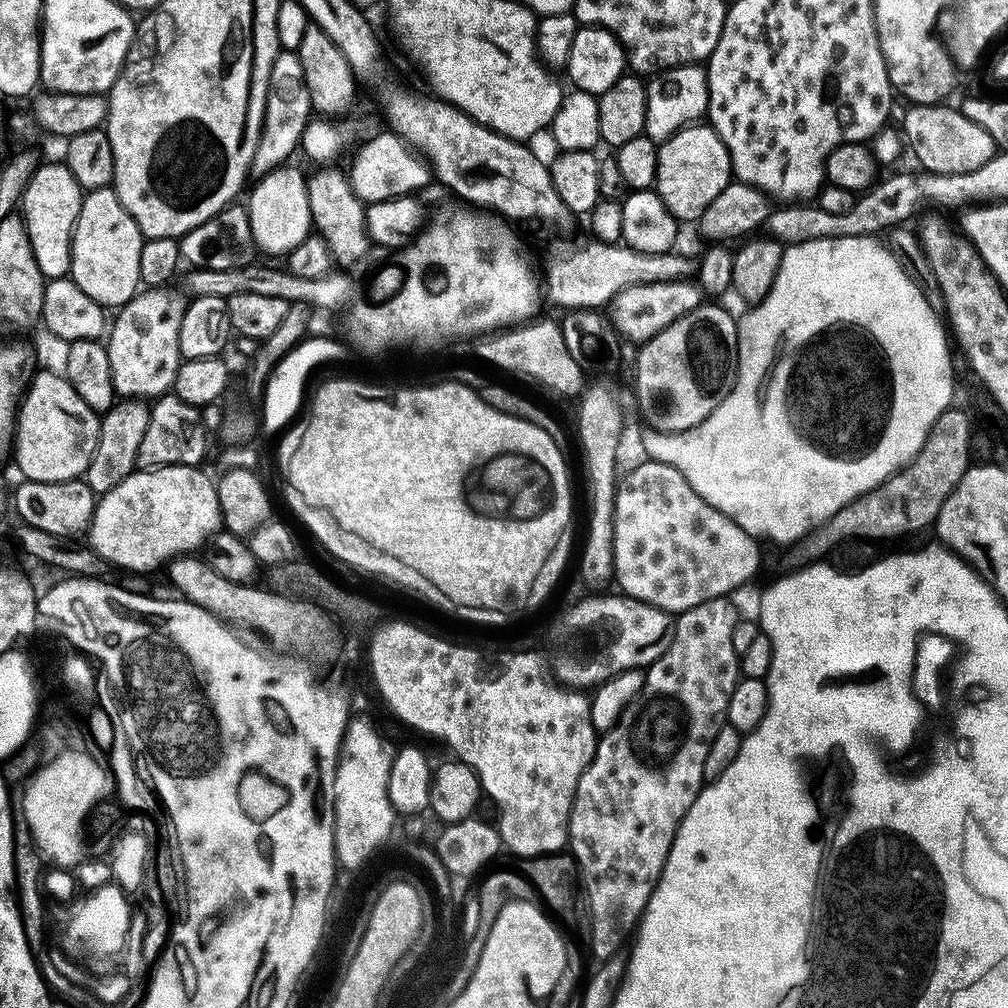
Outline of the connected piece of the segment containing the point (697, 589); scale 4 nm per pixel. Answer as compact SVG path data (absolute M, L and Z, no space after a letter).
M651 458L645 459L645 461L645 464L638 465L625 480L623 477L619 481L614 507L610 512L610 515L612 515L612 529L610 529L612 537L612 567L614 569L614 580L620 583L619 591L625 596L631 596L634 600L640 600L643 604L653 604L655 608L660 608L669 614L679 614L681 612L689 612L694 606L698 606L707 600L719 600L727 597L732 594L728 592L742 587L755 574L756 567L760 564L761 545L756 537L751 536L746 530L742 530L742 526L738 526L729 516L722 514L714 506L710 506L710 502L703 500L694 490L694 486L690 486L690 482L686 482L684 475L674 466L663 464Z

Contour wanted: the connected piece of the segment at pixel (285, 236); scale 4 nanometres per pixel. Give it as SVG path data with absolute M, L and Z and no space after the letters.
M279 166L255 181L256 189L246 200L252 243L264 252L283 257L300 245L313 231L314 225L308 201L308 180L296 168Z

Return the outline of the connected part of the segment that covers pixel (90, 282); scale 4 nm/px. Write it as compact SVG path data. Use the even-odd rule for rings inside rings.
M111 187L93 188L80 201L80 213L76 219L76 229L72 232L72 279L90 298L105 306L123 306L137 295L141 287L138 261L142 255L145 237L140 232L134 218L122 206Z

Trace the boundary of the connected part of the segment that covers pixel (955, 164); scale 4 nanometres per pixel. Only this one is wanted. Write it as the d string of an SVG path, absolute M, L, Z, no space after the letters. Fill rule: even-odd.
M912 104L909 112L904 116L903 135L906 137L907 147L910 152L916 155L916 160L921 169L926 172L937 172L939 175L964 175L970 171L976 171L979 167L990 162L992 156L998 152L994 138L982 130L982 126L977 126L975 122L970 122L966 114L959 108L944 108L948 106L937 106L934 104Z

